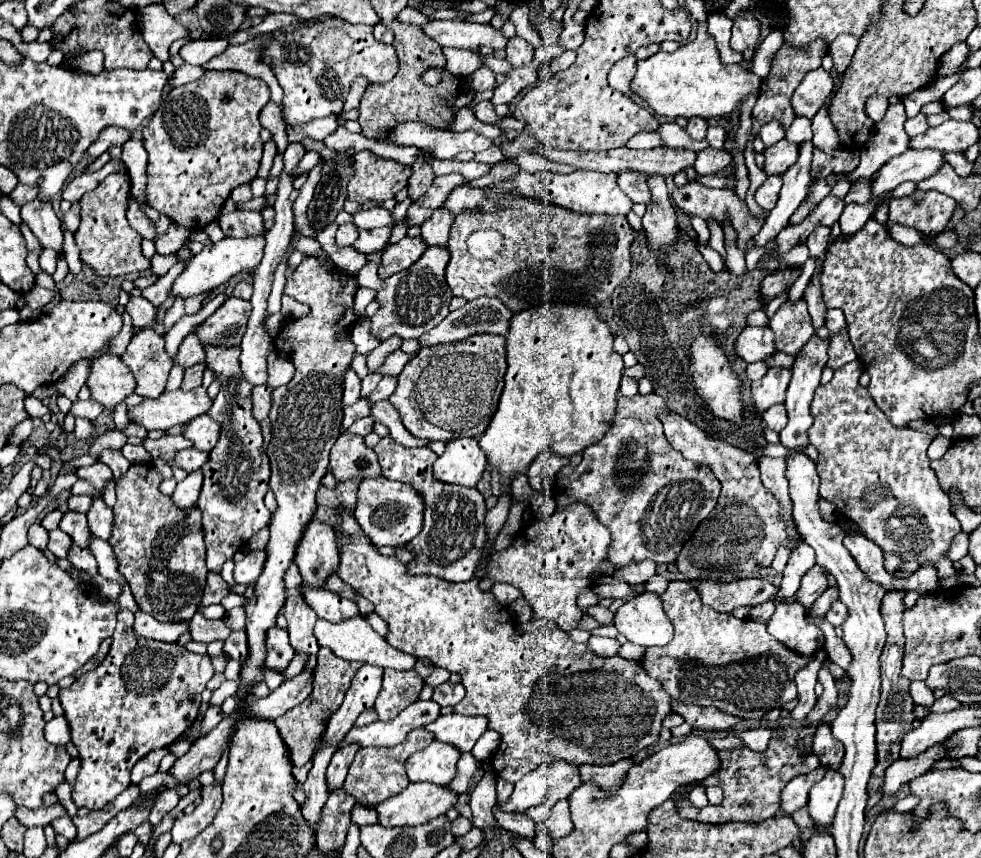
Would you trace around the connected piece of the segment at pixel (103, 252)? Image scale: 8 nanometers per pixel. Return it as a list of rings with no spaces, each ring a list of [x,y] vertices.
[[[116,172],[104,178],[94,190],[80,198],[80,226],[74,234],[82,254],[82,262],[92,266],[100,276],[126,276],[132,272],[144,272],[150,268],[150,260],[142,254],[142,236],[130,228],[126,220],[128,210],[130,176]]]

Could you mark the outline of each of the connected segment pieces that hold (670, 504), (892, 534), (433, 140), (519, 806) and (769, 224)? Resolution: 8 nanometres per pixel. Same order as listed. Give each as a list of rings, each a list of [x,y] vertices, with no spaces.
[[[658,394],[648,396],[618,396],[616,414],[612,416],[610,430],[592,446],[582,452],[582,462],[578,466],[564,466],[556,474],[556,504],[566,508],[574,502],[588,504],[596,514],[598,522],[604,524],[612,534],[612,544],[608,550],[608,562],[614,570],[620,570],[632,562],[652,560],[656,564],[670,564],[680,554],[684,542],[692,536],[698,524],[714,510],[720,496],[720,482],[714,472],[704,466],[686,460],[676,452],[662,430],[658,414],[666,410],[666,402]]]
[[[860,360],[848,362],[846,366],[834,372],[834,378],[818,386],[814,392],[814,400],[810,404],[810,412],[814,416],[814,424],[808,430],[808,440],[818,450],[818,476],[820,476],[820,496],[835,504],[837,511],[858,522],[864,530],[864,536],[876,542],[884,552],[900,554],[904,560],[918,560],[924,564],[932,560],[938,568],[938,578],[948,578],[956,570],[952,562],[944,556],[952,538],[960,532],[960,522],[950,510],[950,498],[940,488],[934,470],[930,468],[930,458],[926,454],[932,436],[926,432],[918,432],[912,428],[896,428],[892,422],[872,404],[872,396],[868,396],[868,388],[860,386],[858,378],[862,376],[864,366]]]
[[[424,122],[398,124],[398,128],[394,132],[390,132],[384,140],[416,146],[422,150],[432,150],[436,158],[454,158],[462,150],[482,152],[496,144],[494,140],[488,140],[486,136],[482,136],[474,130],[446,132],[446,130],[434,130]]]
[[[564,760],[542,764],[514,784],[512,796],[504,804],[498,804],[498,810],[524,814],[528,808],[542,804],[544,800],[550,800],[550,806],[554,806],[558,800],[568,798],[580,782],[582,780],[574,764]]]
[[[812,142],[800,144],[798,162],[792,168],[788,168],[788,172],[784,172],[784,176],[782,176],[784,184],[782,184],[782,190],[780,190],[778,204],[774,206],[772,212],[768,212],[766,224],[762,226],[760,234],[756,234],[756,238],[754,238],[756,246],[764,246],[768,240],[776,238],[778,232],[788,224],[790,216],[796,212],[796,208],[806,198],[808,188],[812,184],[812,176],[810,176],[812,148],[814,148]]]

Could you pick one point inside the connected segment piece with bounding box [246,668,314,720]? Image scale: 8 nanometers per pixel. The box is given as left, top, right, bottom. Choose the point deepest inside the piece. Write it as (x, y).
(289, 694)

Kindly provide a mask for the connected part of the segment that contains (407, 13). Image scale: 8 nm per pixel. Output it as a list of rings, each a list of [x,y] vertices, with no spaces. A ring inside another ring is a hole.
[[[404,8],[404,10],[398,14],[398,20],[400,20],[400,22],[408,22],[408,24],[416,24],[416,26],[422,26],[422,24],[430,22],[422,12],[412,10],[412,8]]]

